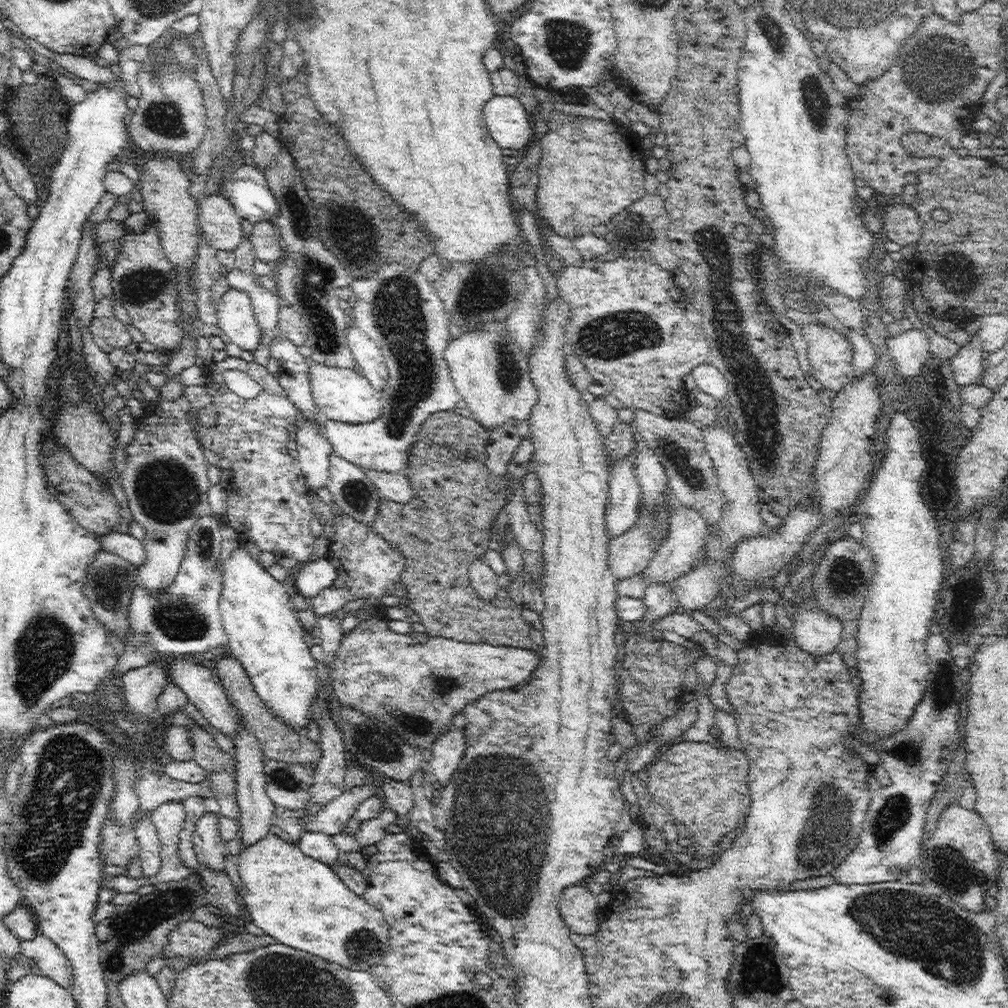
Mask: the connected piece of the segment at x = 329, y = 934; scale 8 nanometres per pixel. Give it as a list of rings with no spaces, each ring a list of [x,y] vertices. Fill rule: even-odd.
[[[272,832],[246,852],[239,852],[236,861],[246,912],[258,928],[274,937],[279,944],[355,972],[367,972],[384,961],[390,943],[390,925],[386,916],[380,907],[368,903],[362,895],[348,889],[327,864],[305,855],[297,845],[276,838]]]

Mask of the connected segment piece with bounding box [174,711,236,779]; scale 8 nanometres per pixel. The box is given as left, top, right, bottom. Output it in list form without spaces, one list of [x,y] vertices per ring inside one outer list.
[[[176,711],[174,723],[188,723],[194,727],[194,760],[202,767],[202,770],[210,777],[218,774],[234,776],[236,773],[236,750],[230,748],[229,752],[218,745],[213,735],[207,733],[206,729],[197,730],[193,721],[183,711]]]

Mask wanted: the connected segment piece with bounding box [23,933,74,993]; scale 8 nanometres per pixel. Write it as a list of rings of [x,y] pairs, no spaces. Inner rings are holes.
[[[41,933],[33,940],[23,941],[23,954],[34,961],[35,971],[57,982],[72,993],[74,970],[70,960],[50,938]]]

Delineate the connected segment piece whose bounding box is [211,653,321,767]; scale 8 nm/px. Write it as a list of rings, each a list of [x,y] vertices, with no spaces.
[[[225,653],[223,656],[218,657],[216,663],[211,666],[211,669],[226,696],[232,704],[236,705],[239,713],[243,716],[245,726],[257,738],[261,754],[265,760],[280,759],[284,761],[300,761],[314,767],[317,765],[321,755],[321,748],[307,740],[304,734],[293,734],[289,730],[283,730],[281,724],[277,724],[273,720],[264,703],[261,702],[258,695],[253,691],[245,668],[236,657]]]

